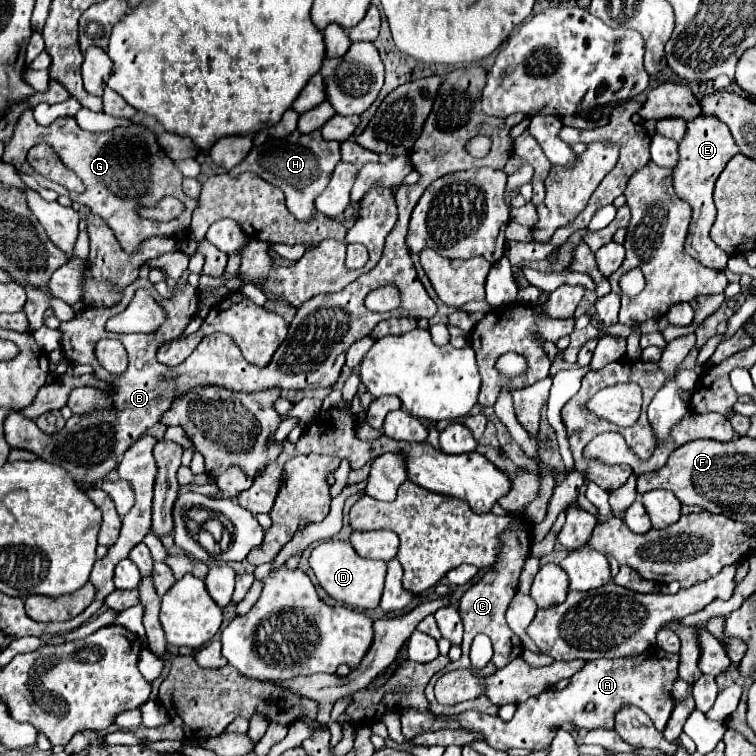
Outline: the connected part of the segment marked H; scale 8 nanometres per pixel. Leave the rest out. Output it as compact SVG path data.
M294 131L284 139L268 139L264 145L254 147L250 155L230 171L230 177L236 177L244 171L252 171L254 175L262 177L264 181L284 191L286 207L298 221L308 221L318 213L314 207L314 199L318 197L318 193L322 193L322 189L326 189L330 173L338 163L340 163L338 141L326 141L320 135L320 131L312 131L308 135Z

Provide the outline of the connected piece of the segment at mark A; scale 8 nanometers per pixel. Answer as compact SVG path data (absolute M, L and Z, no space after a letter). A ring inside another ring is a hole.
M650 647L646 649L646 653L638 657L630 657L630 659L586 661L584 667L578 673L574 673L572 683L564 691L548 689L536 697L530 697L524 703L518 703L516 715L508 723L502 721L500 717L482 715L478 711L466 711L460 715L454 715L450 723L410 711L408 715L402 717L402 725L404 729L410 727L408 739L414 739L416 735L426 733L426 731L456 727L456 729L466 729L466 731L474 731L482 735L484 741L496 751L506 751L510 747L524 747L530 751L540 751L552 743L556 729L560 729L562 725L572 725L576 729L588 729L588 731L590 729L612 729L614 717L618 709L622 709L622 705L638 705L638 709L642 709L654 721L654 727L662 731L672 713L674 701L672 701L670 689L676 677L678 677L678 655L666 653L660 647ZM588 703L594 705L592 711L586 711Z

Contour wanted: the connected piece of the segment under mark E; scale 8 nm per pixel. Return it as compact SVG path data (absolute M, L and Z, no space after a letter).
M698 117L692 123L688 123L688 133L680 143L680 161L678 161L678 167L672 171L676 197L686 201L692 209L692 221L690 221L690 229L688 229L684 249L696 261L706 261L706 267L712 267L712 269L718 269L718 271L726 269L728 255L718 245L714 245L714 241L708 237L708 231L710 231L710 227L716 219L712 189L714 189L714 183L716 183L718 175L726 167L726 163L738 151L740 149L732 139L730 129L722 121L718 121L714 117Z

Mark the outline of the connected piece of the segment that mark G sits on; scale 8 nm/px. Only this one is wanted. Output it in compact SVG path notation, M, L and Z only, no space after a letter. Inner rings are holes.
M26 109L18 117L12 139L8 143L4 143L2 161L14 163L14 167L20 173L34 177L40 187L46 187L46 181L40 175L36 175L34 169L26 163L26 153L30 151L30 147L34 147L38 143L52 145L56 155L62 159L62 163L82 179L86 191L84 193L66 191L66 195L72 201L78 201L80 205L88 207L92 213L100 215L106 221L106 225L114 231L118 243L122 245L122 249L126 253L130 253L130 255L136 253L140 249L142 241L146 241L150 237L174 237L176 241L188 239L186 231L190 227L190 213L196 209L198 203L184 195L182 175L174 167L170 157L166 157L166 153L162 153L160 145L156 145L156 137L154 137L152 129L132 125L126 129L92 133L92 131L78 129L78 123L74 121L74 117L68 117L68 115L58 117L48 127L42 127L36 123L34 111ZM166 195L178 197L186 205L186 211L180 219L170 221L170 223L160 223L154 219L144 219L136 213L138 207L156 207Z

